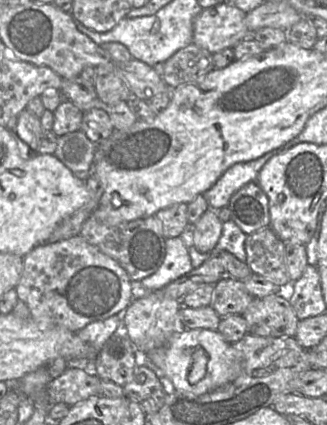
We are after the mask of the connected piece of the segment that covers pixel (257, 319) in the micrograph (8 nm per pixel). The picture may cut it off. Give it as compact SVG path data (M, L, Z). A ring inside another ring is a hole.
M278 294L254 298L243 318L248 334L270 338L295 338L299 322L289 301Z

